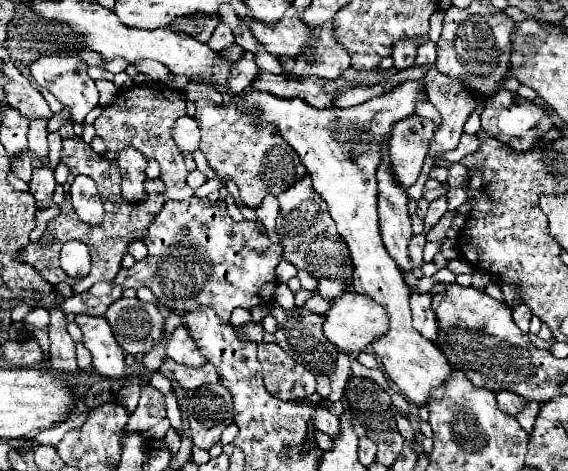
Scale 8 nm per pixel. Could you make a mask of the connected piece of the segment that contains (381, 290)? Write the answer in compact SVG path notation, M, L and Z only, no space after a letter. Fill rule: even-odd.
M404 81L390 93L350 109L316 109L302 99L280 99L276 95L268 95L266 91L256 91L254 87L244 89L242 93L232 93L232 97L242 115L258 115L258 119L276 125L276 133L300 155L312 177L314 189L328 203L336 229L350 247L354 263L354 291L380 303L390 317L388 333L372 343L372 351L380 357L384 371L400 387L400 391L418 407L426 407L430 391L444 385L452 377L452 367L444 353L412 327L410 289L380 239L376 213L376 171L380 165L380 151L392 137L394 123L412 115L418 99L426 99L422 83Z

